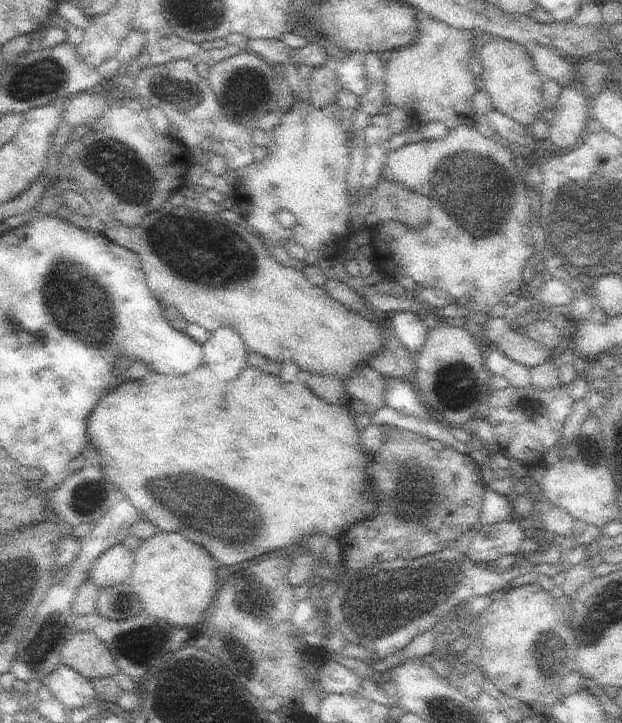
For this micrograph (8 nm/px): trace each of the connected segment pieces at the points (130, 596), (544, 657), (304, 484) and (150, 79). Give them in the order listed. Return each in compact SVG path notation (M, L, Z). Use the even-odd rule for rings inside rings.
M121 584L115 588L101 588L97 596L97 608L95 612L107 620L123 622L127 618L135 618L143 614L143 606L133 592L131 584Z
M523 584L513 590L505 590L505 596L501 600L493 600L479 618L479 648L481 654L477 658L477 664L483 668L485 678L495 684L495 688L501 694L509 694L511 698L517 698L519 702L525 702L529 706L553 706L561 700L559 694L559 682L563 676L573 672L577 668L577 642L569 628L569 624L563 618L561 602L551 598L547 590L539 588L537 584Z
M203 364L185 376L165 376L149 370L149 374L143 380L125 382L111 394L105 392L105 396L95 406L87 426L89 426L89 440L91 440L89 446L93 446L99 456L97 464L101 464L105 480L113 482L113 486L119 486L121 494L125 494L125 498L147 516L145 518L147 522L153 522L153 526L159 526L161 532L183 534L191 542L203 546L217 560L219 566L231 566L231 564L239 564L241 560L249 560L253 556L261 556L265 552L279 550L285 546L297 544L307 548L309 536L327 534L329 540L339 540L349 530L349 526L359 524L361 520L367 520L371 518L371 514L375 514L377 494L373 494L371 490L365 490L365 488L371 488L367 486L367 476L369 476L367 472L369 472L369 462L373 460L373 454L371 452L367 454L361 448L361 430L357 428L355 422L357 422L357 416L353 414L353 410L345 408L343 402L329 404L327 400L317 398L305 382L299 382L299 380L285 382L279 376L265 374L257 368L247 368L239 378L225 382L219 376L215 376L207 364Z
M189 60L167 62L161 66L147 66L131 72L135 82L135 92L139 98L149 100L151 106L159 106L165 116L175 124L177 138L191 152L211 152L219 154L227 162L227 170L241 172L249 164L253 164L253 132L247 130L237 118L229 120L225 114L225 106L219 102L217 94L213 92L209 80L199 78L195 64Z

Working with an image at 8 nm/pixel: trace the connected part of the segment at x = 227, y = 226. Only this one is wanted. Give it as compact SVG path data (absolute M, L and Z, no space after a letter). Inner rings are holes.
M163 202L159 210L143 216L137 226L107 224L101 234L111 242L133 250L141 258L147 286L161 306L173 306L173 310L179 310L189 324L199 324L209 334L217 328L233 328L241 334L241 340L251 352L281 364L297 364L301 370L311 374L351 380L363 366L369 366L381 376L399 378L411 384L413 390L417 388L413 384L417 382L417 364L413 354L393 334L391 324L365 304L361 290L351 290L345 282L333 278L329 278L323 288L313 286L299 270L279 264L247 226L231 224L217 212L207 216L199 210L189 210L187 206L173 208L169 202Z

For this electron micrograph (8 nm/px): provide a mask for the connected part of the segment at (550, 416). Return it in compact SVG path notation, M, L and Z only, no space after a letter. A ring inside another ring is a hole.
M559 386L557 390L535 390L535 388L503 388L491 390L487 400L489 416L487 422L491 424L493 438L499 444L499 450L507 458L515 458L525 470L531 472L531 480L539 478L541 468L551 462L553 458L547 456L549 450L555 450L561 440L563 424L571 414L575 398L571 396L571 386Z

